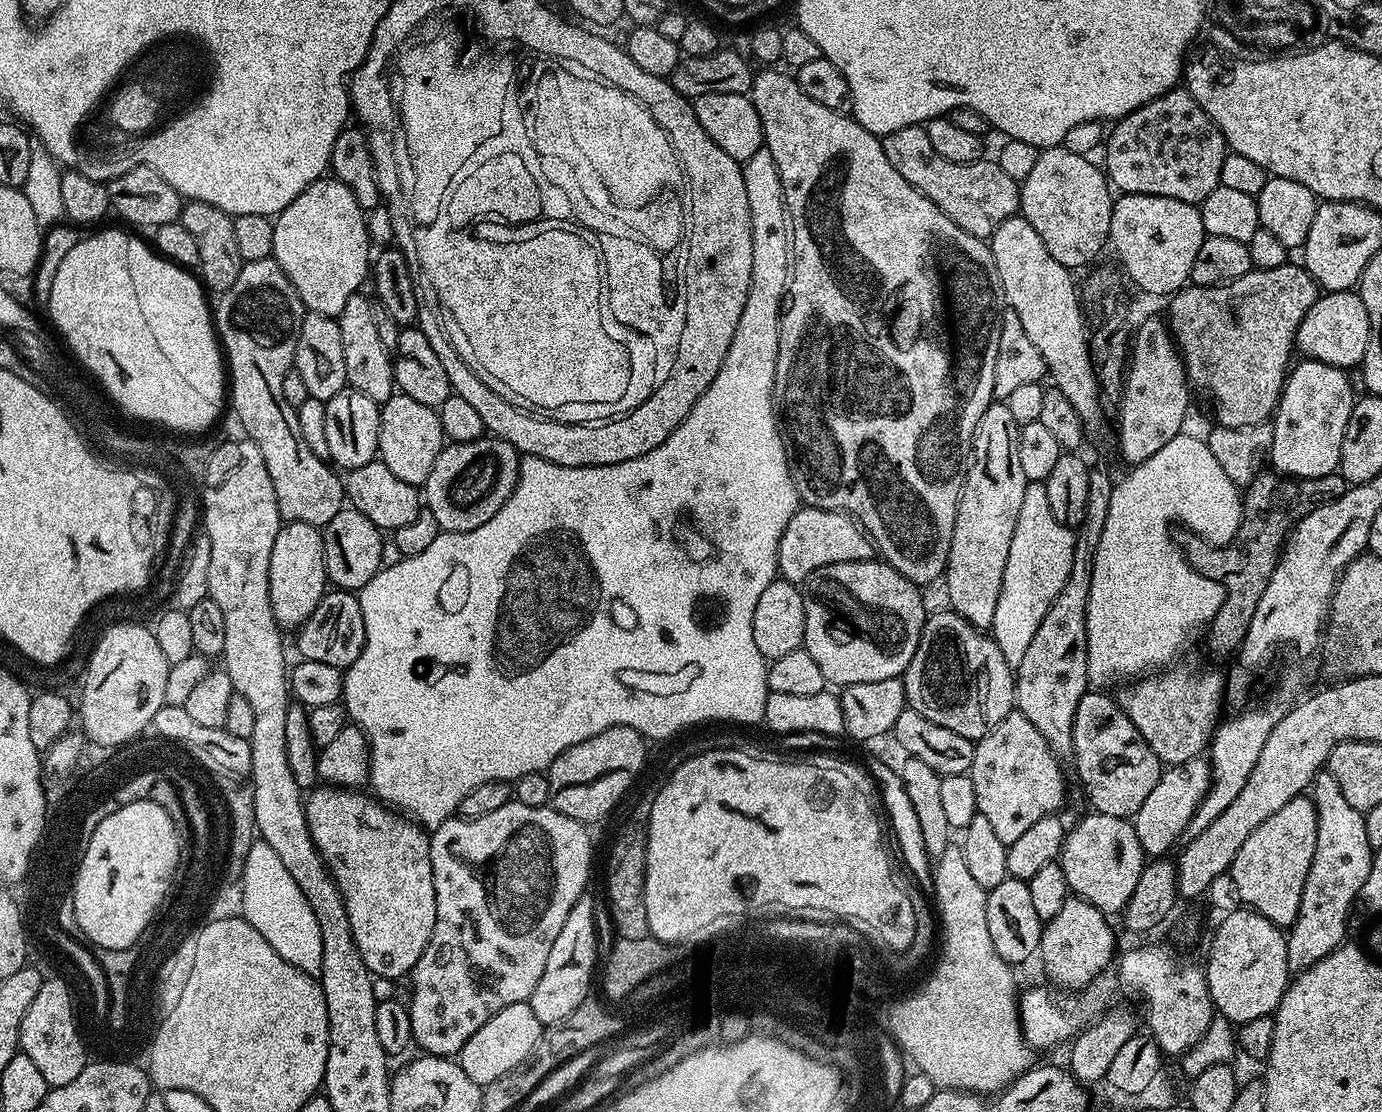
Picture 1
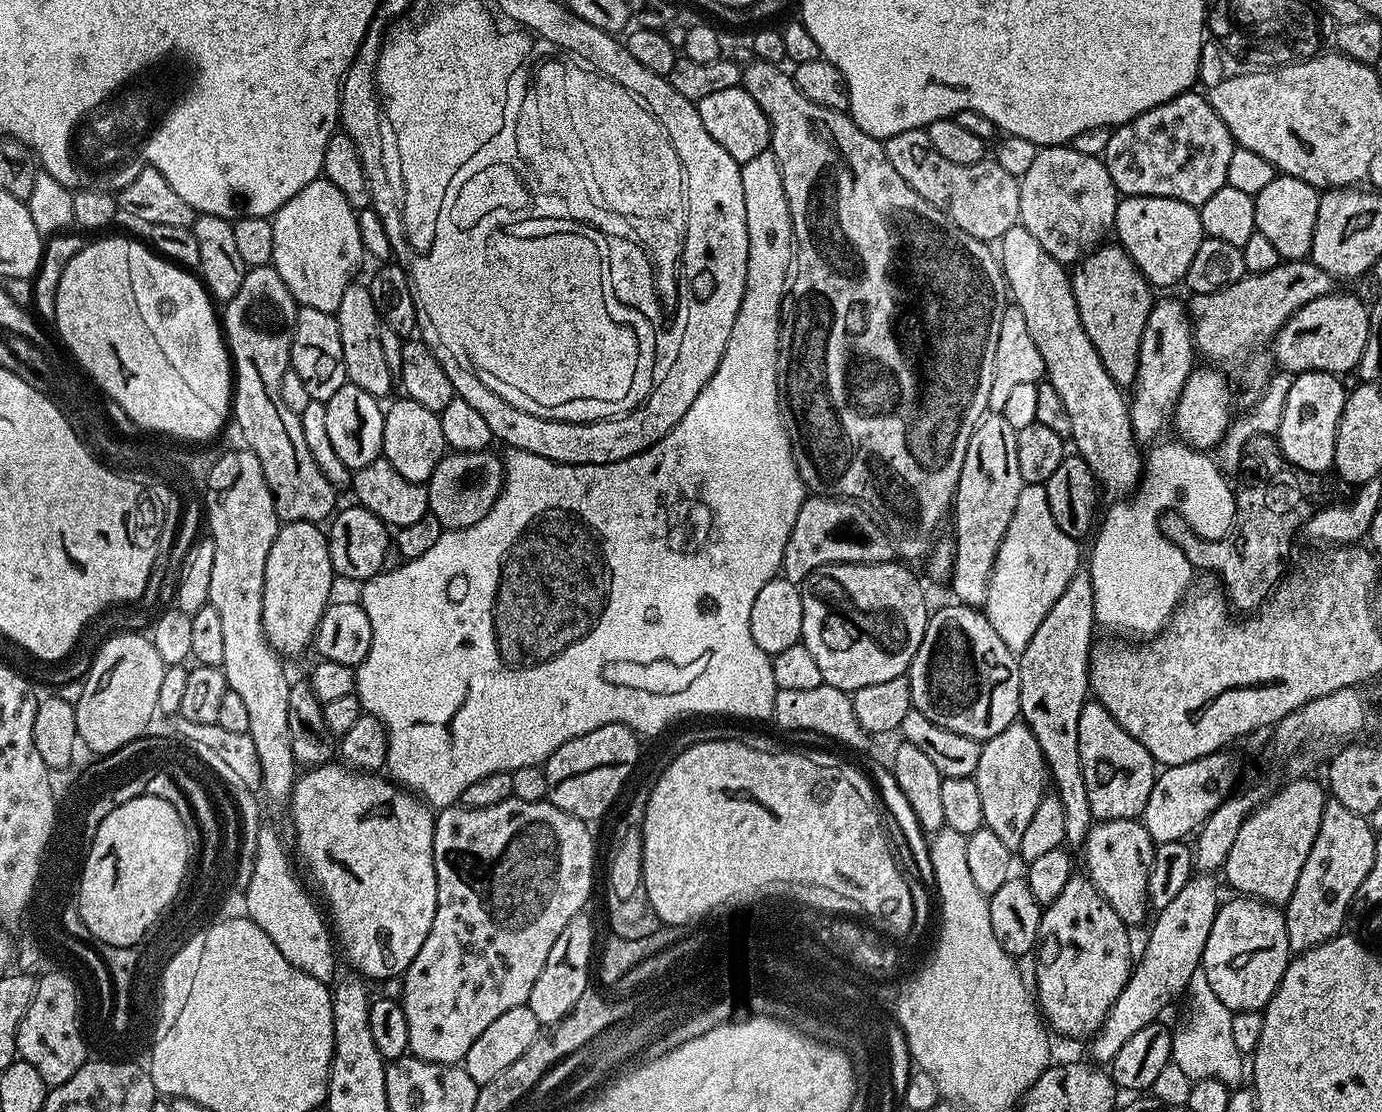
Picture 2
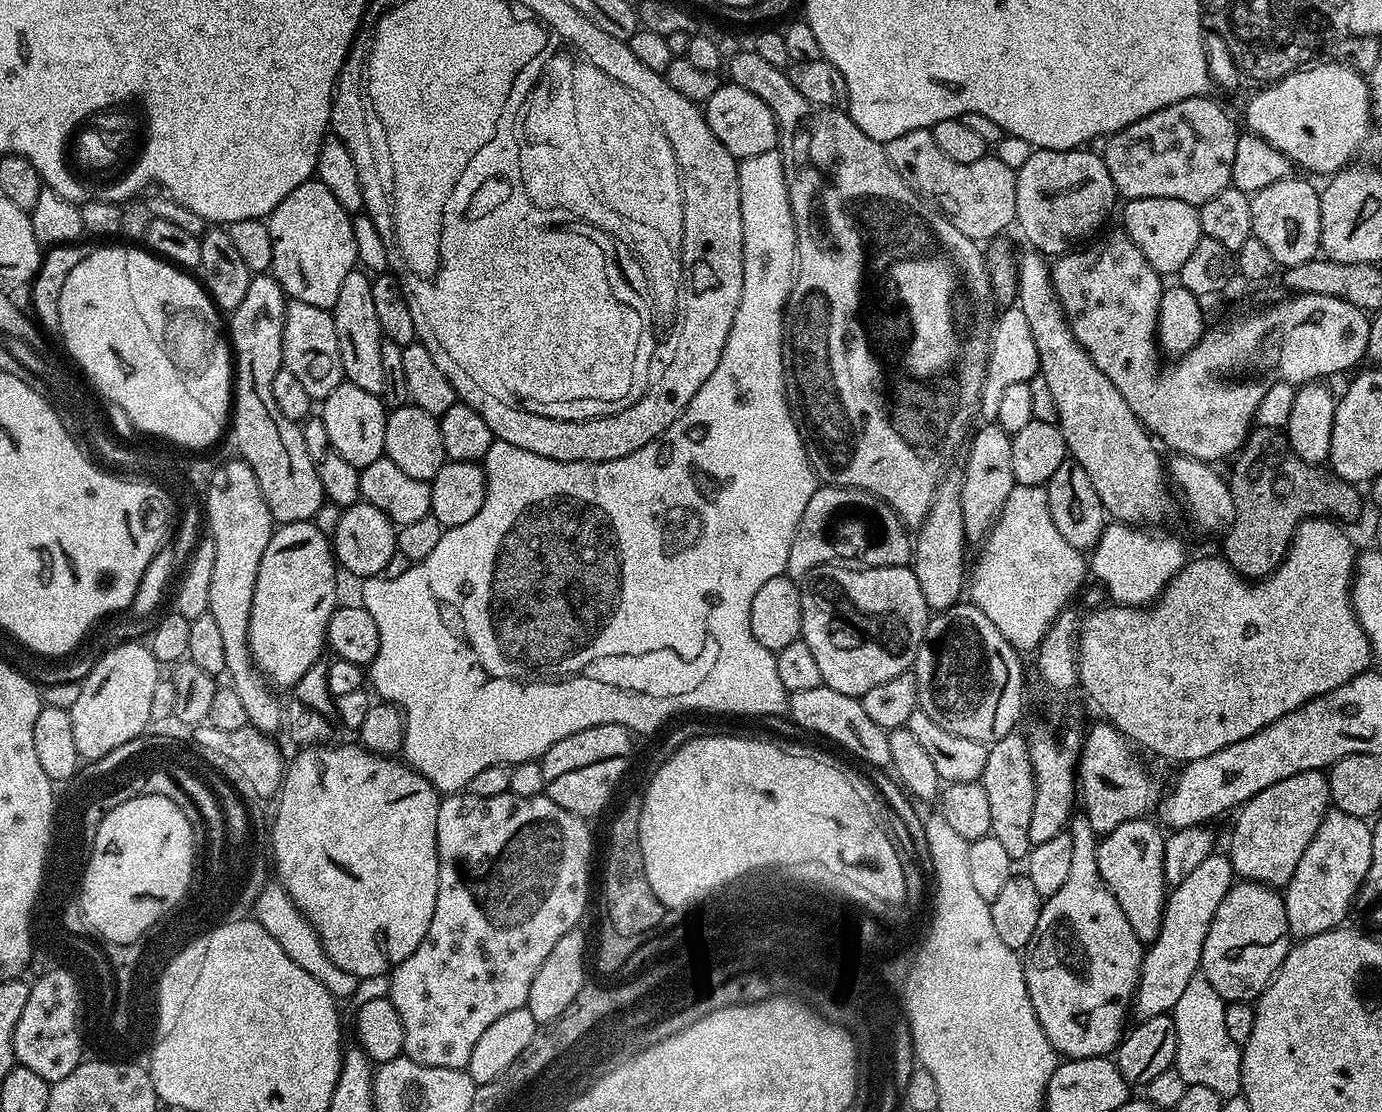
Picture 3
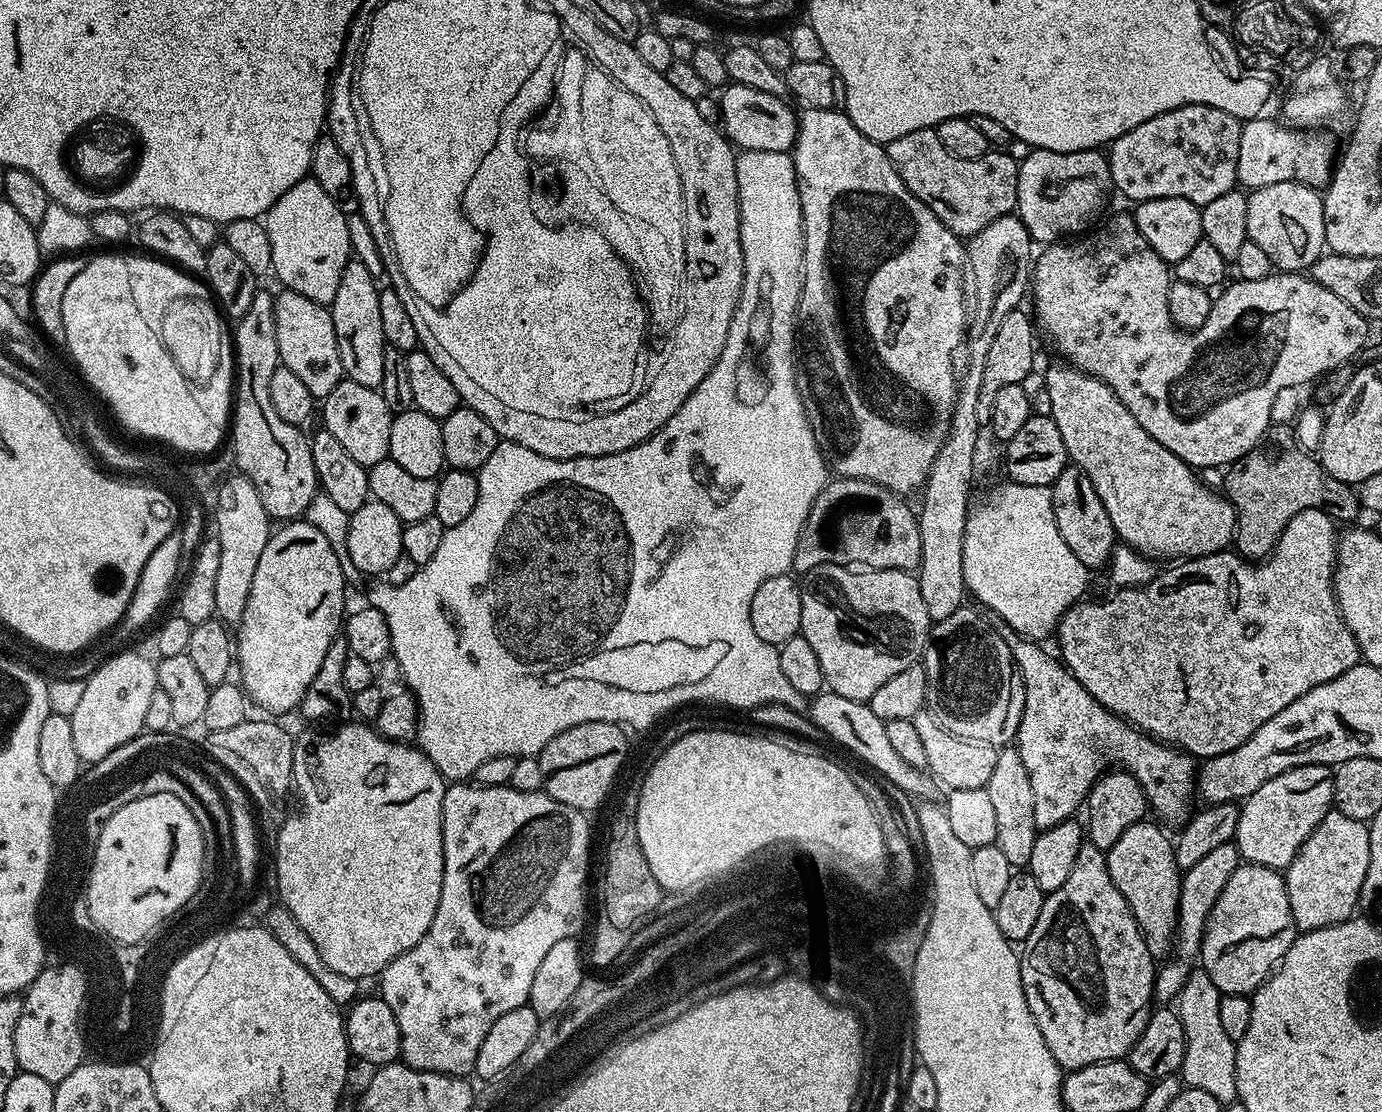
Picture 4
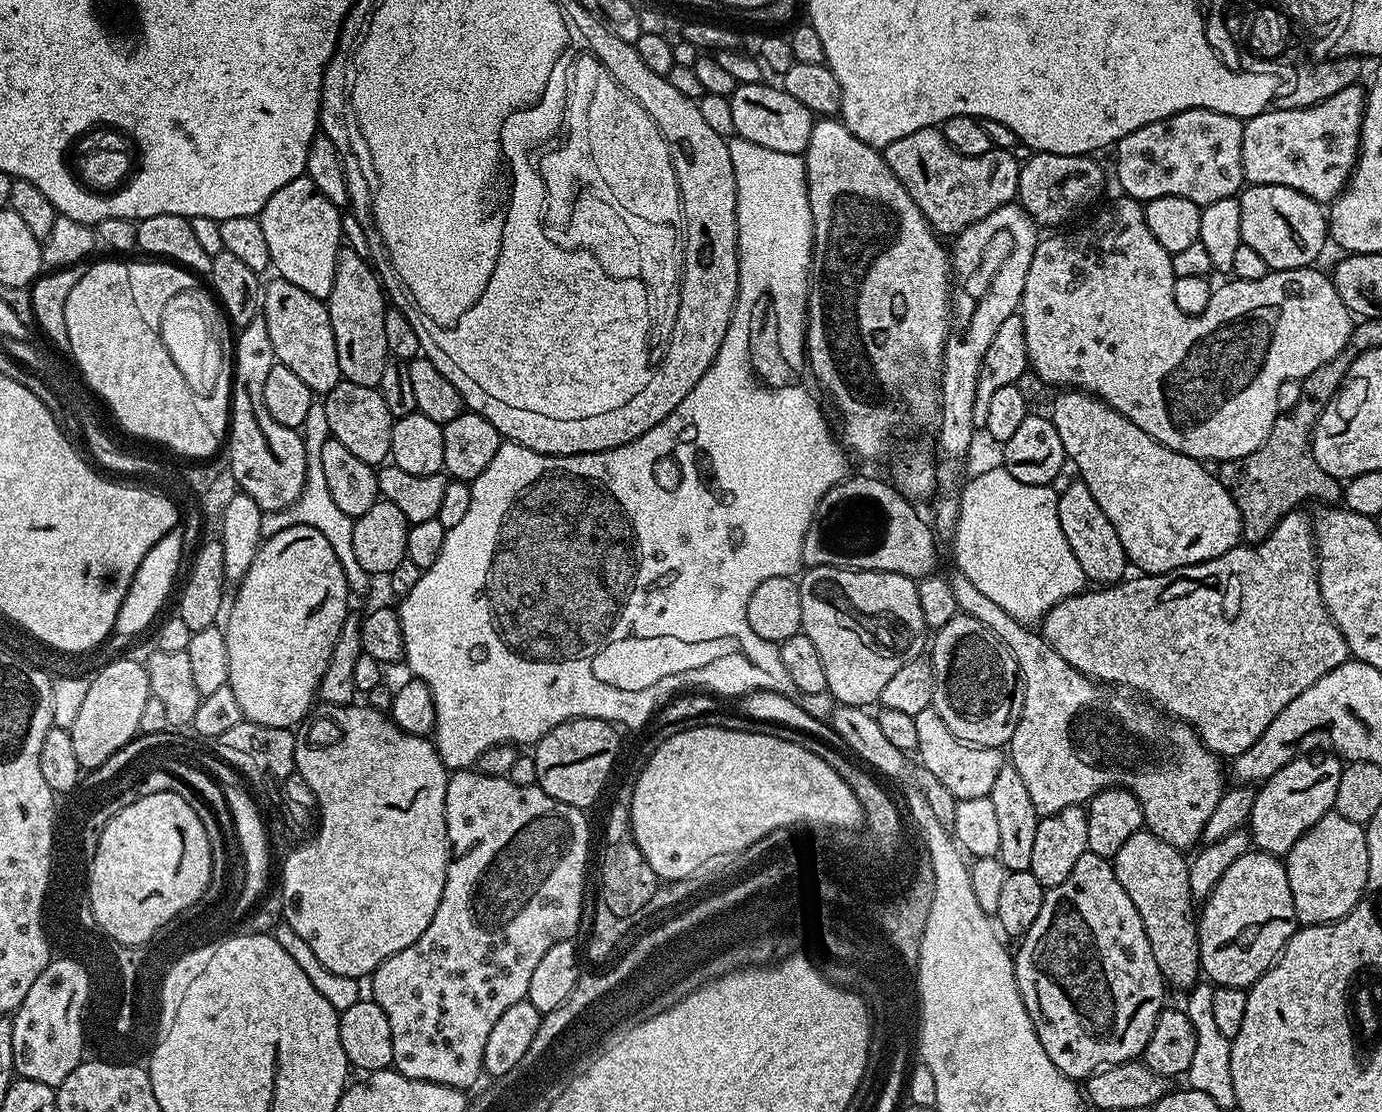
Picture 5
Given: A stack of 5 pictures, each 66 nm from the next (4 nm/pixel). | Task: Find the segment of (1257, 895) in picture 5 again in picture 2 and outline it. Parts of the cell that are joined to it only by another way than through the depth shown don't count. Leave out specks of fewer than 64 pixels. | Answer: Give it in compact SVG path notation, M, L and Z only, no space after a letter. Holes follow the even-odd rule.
M1237 895L1236 900L1225 899L1216 911L1214 926L1210 926L1210 938L1206 938L1206 950L1200 959L1200 966L1206 972L1210 987L1219 1001L1234 1012L1258 1012L1268 1005L1274 990L1282 982L1282 974L1288 968L1288 921L1285 913L1275 904L1254 900L1250 896Z

